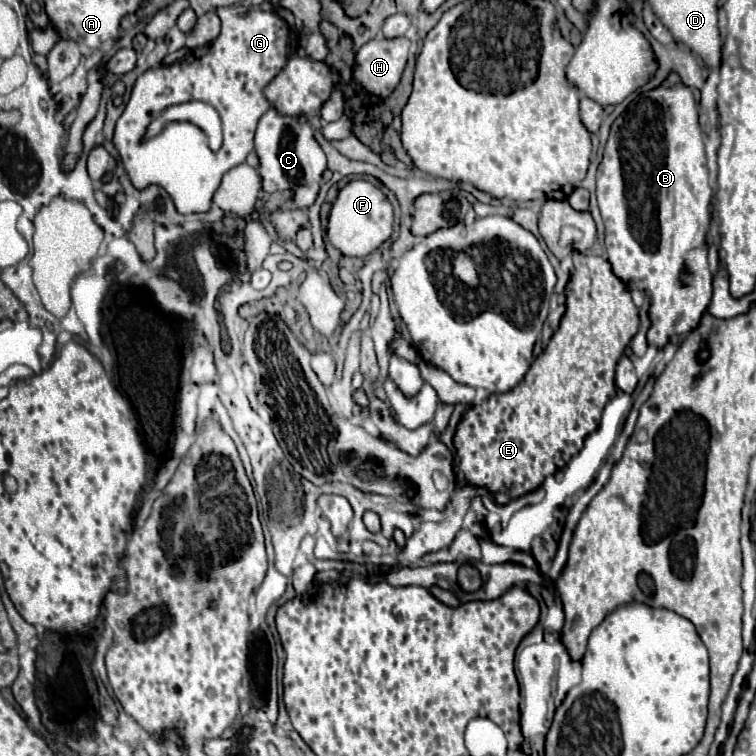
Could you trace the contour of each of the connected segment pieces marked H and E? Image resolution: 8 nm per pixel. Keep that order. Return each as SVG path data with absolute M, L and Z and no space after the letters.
M378 37L368 41L356 55L354 77L366 91L372 93L374 99L388 97L400 83L408 59L408 49L410 39L406 37Z
M576 251L572 253L572 259L574 273L566 287L566 313L544 353L534 359L520 385L506 393L494 393L480 405L468 407L456 425L452 437L456 449L454 473L462 471L466 485L484 487L490 493L504 493L510 499L536 491L548 475L566 467L566 463L580 451L590 431L596 431L604 405L616 395L614 367L638 331L638 309L632 303L630 291L612 273L606 259L594 255L584 257Z

